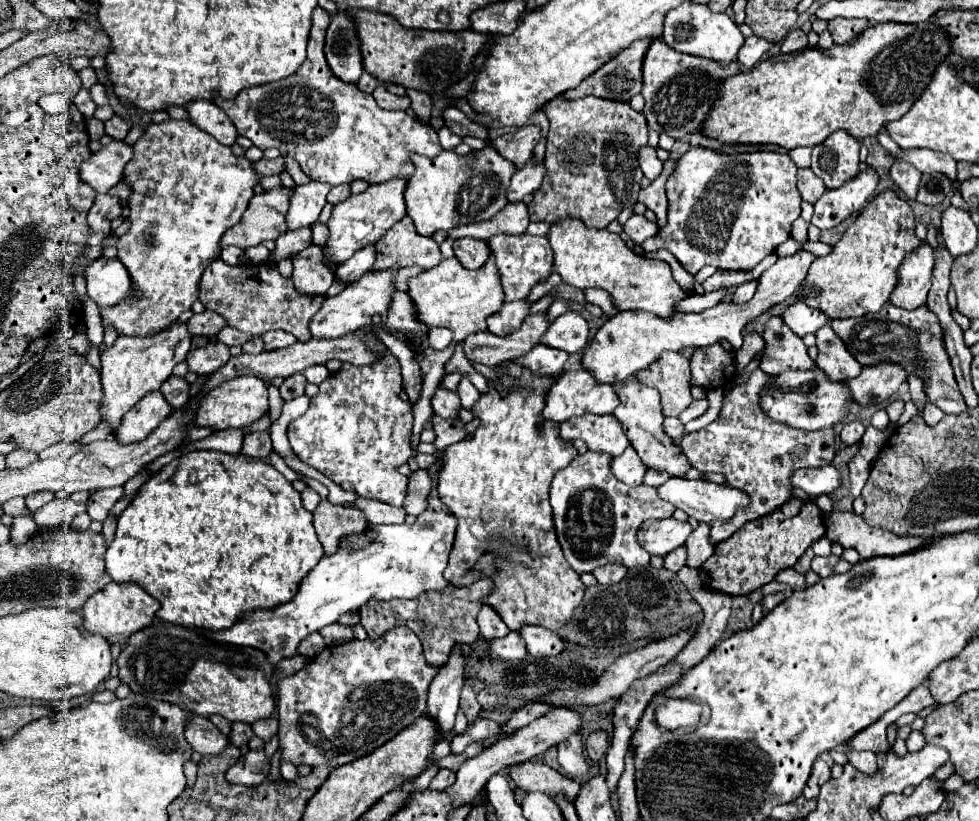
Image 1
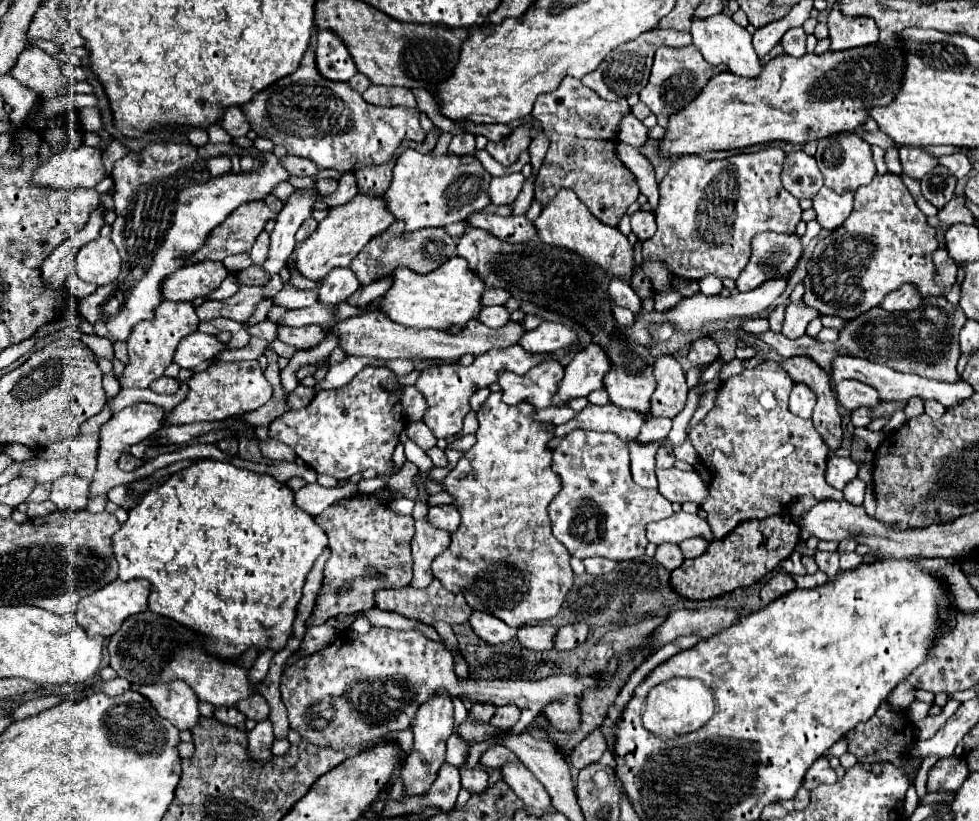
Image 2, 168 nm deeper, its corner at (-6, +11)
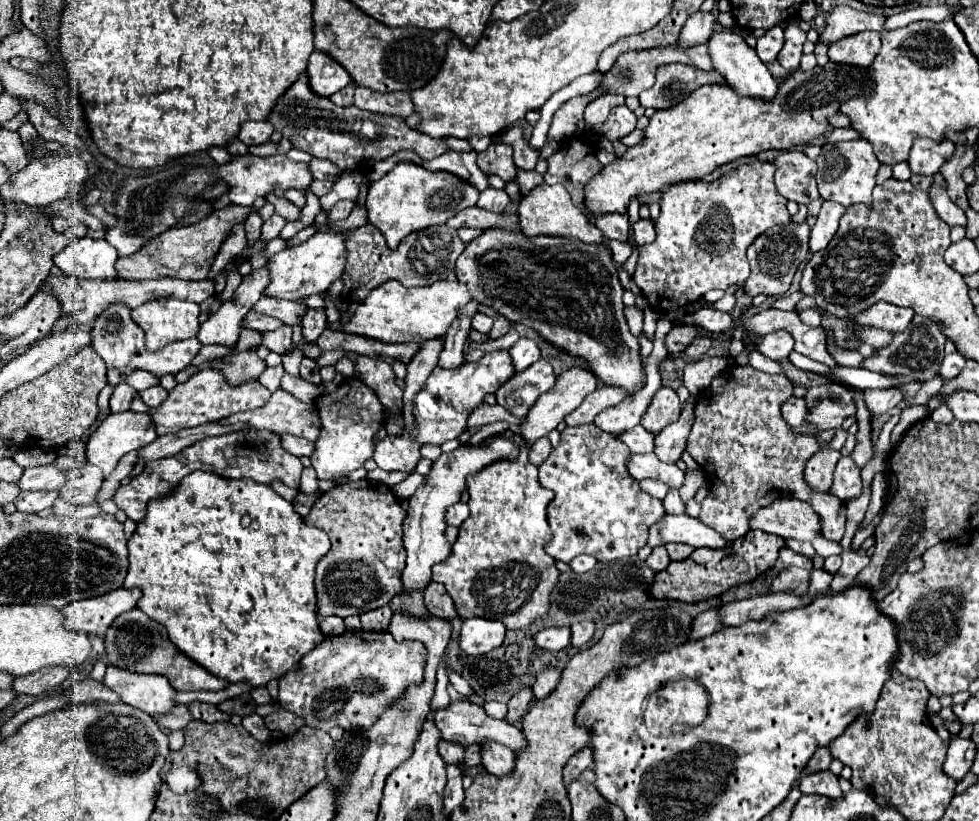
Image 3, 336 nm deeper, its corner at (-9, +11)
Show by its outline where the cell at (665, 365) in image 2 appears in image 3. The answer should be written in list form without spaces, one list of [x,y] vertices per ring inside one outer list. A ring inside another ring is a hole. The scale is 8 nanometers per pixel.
[[[663,385],[651,399],[649,409],[645,413],[645,417],[641,419],[641,425],[651,431],[651,433],[659,433],[663,427],[671,425],[673,421],[679,419],[681,413],[681,401],[679,395],[673,387]]]

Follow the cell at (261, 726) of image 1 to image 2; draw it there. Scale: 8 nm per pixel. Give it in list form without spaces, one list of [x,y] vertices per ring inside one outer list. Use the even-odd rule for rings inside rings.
[[[252,693],[250,697],[238,701],[236,709],[240,713],[244,713],[248,719],[252,721],[262,721],[262,719],[268,719],[268,713],[270,713],[270,707],[266,703],[266,699],[262,699],[262,695],[258,693]]]

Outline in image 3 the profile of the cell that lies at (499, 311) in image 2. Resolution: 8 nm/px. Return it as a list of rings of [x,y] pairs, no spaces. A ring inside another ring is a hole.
[[[477,313],[473,317],[473,321],[471,321],[471,327],[477,329],[477,331],[481,331],[481,333],[489,333],[491,327],[493,327],[493,319],[487,317],[487,315],[483,315],[483,313]]]

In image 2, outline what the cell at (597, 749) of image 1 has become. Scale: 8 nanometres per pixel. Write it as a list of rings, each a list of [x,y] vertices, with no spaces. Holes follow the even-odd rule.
[[[596,729],[594,733],[590,733],[580,745],[576,745],[576,749],[570,753],[570,763],[576,769],[584,769],[590,763],[600,761],[602,753],[608,749],[604,735]]]

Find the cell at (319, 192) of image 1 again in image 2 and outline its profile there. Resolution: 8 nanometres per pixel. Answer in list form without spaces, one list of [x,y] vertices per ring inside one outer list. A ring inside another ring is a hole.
[[[298,189],[288,203],[284,205],[284,209],[278,213],[278,221],[274,231],[270,233],[270,251],[268,251],[268,259],[260,265],[260,269],[268,275],[274,277],[280,273],[280,269],[286,265],[292,249],[294,249],[294,235],[298,231],[298,227],[304,223],[304,219],[308,219],[312,215],[312,207],[316,203],[318,191],[312,189]]]

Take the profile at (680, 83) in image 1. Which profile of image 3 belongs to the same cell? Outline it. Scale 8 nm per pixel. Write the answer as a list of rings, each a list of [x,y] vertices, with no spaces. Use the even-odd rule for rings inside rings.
[[[683,63],[659,65],[655,85],[643,91],[639,95],[639,101],[641,101],[641,107],[667,109],[681,103],[697,87],[707,83],[723,83],[723,81],[725,77],[721,77],[721,73],[717,71],[701,71],[693,65],[689,67]]]

